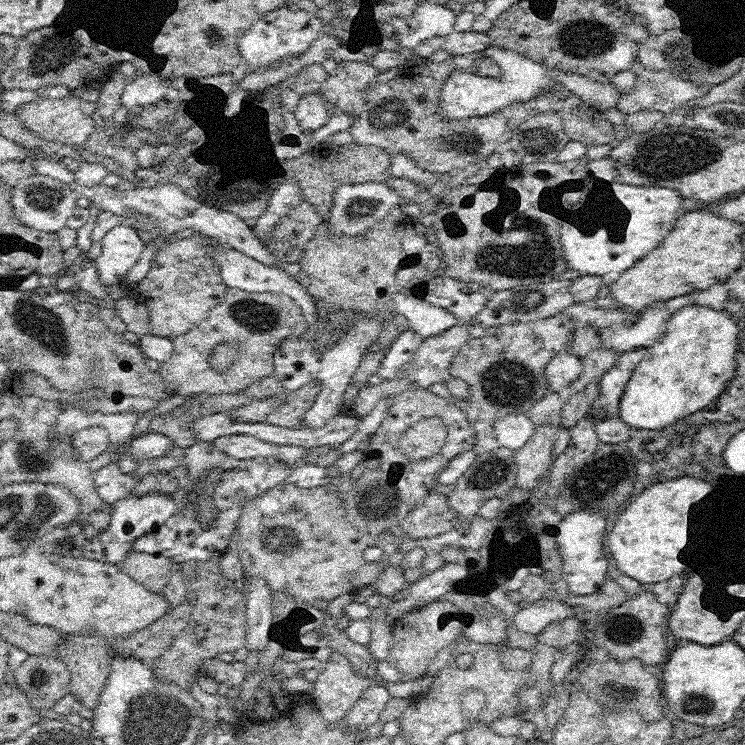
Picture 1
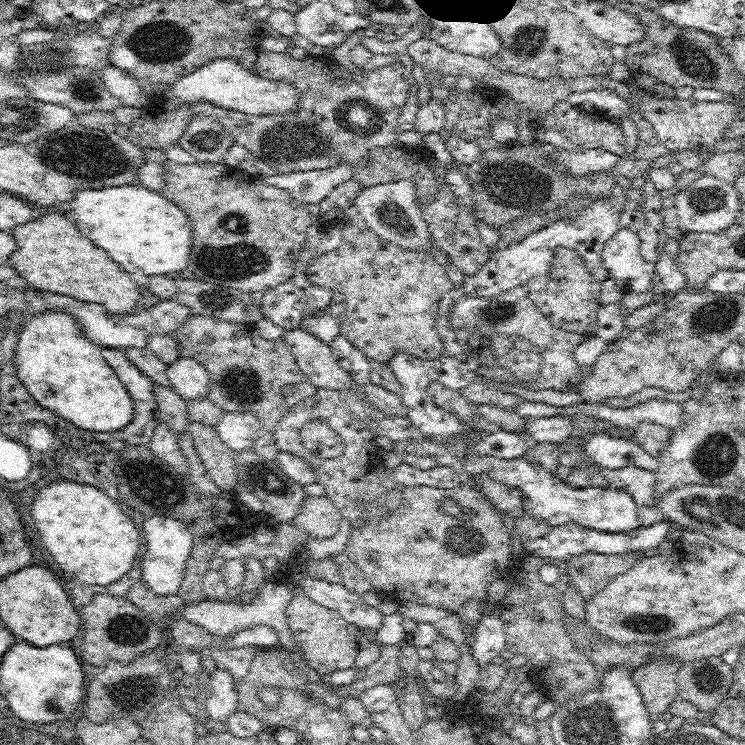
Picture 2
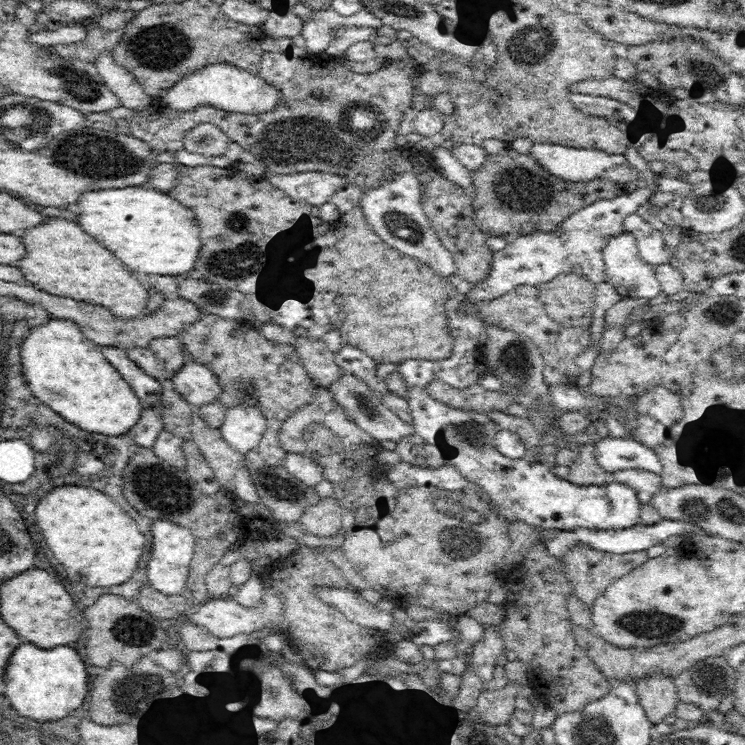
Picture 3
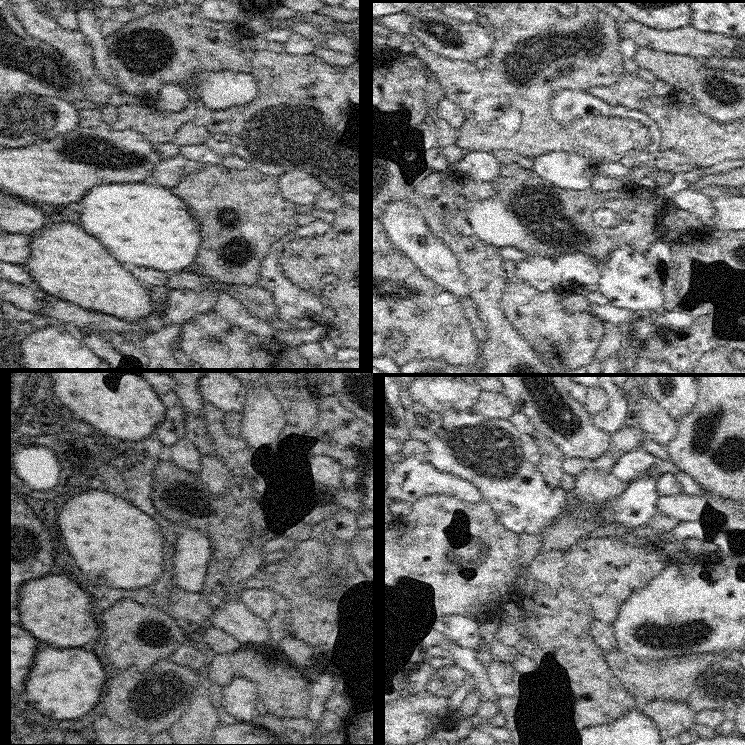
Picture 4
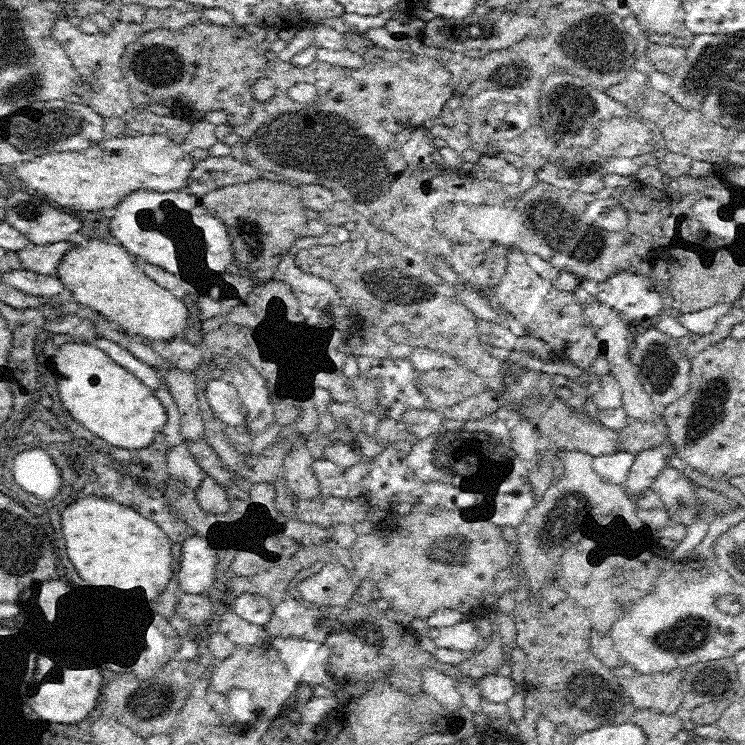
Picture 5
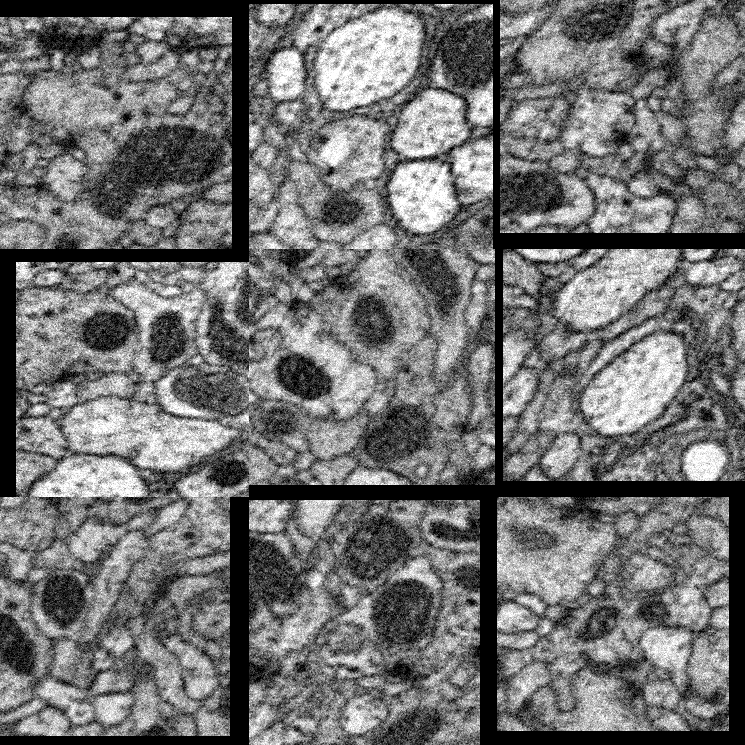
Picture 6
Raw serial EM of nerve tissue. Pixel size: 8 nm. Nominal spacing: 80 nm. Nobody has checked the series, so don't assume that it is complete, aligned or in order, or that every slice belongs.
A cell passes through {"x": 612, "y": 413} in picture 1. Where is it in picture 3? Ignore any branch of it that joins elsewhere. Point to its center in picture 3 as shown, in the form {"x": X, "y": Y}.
{"x": 147, "y": 390}

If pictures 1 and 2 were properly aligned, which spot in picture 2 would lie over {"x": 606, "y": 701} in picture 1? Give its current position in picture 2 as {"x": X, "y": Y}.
{"x": 138, "y": 701}

